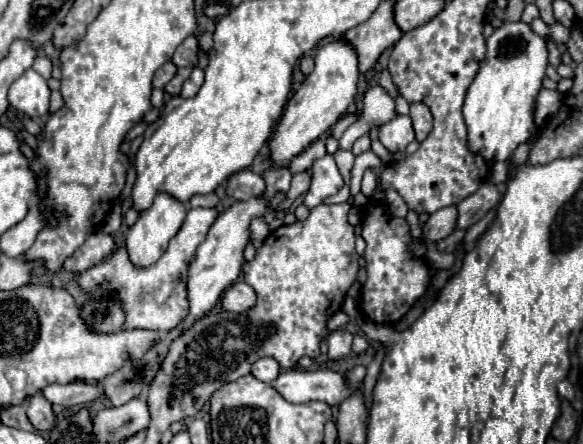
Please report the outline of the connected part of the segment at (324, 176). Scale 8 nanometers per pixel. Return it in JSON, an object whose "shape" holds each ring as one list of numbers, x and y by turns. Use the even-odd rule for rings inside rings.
{"shape":[[326,154,324,158,316,160,312,166,312,186,304,196,304,204,308,208,314,208,326,196,336,194,342,186,344,186,344,182,342,182,342,176,336,168,336,162,330,154]]}

